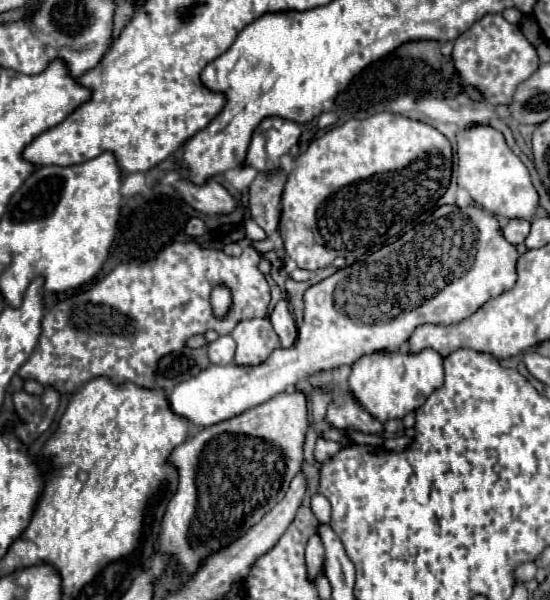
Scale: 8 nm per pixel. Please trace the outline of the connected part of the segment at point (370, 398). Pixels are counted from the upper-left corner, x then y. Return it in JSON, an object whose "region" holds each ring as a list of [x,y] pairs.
{"region":[[[426,348],[418,354],[412,352],[372,352],[352,364],[350,392],[354,398],[380,422],[390,418],[404,418],[406,412],[416,410],[426,398],[444,382],[442,356]]]}

